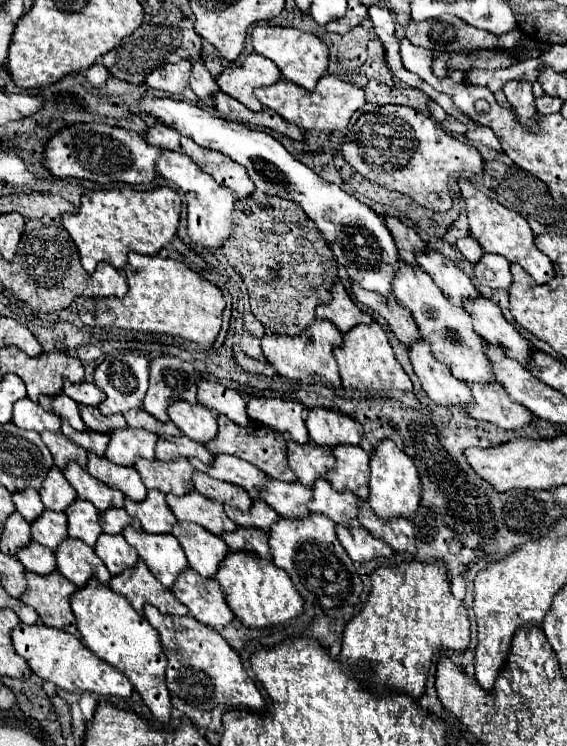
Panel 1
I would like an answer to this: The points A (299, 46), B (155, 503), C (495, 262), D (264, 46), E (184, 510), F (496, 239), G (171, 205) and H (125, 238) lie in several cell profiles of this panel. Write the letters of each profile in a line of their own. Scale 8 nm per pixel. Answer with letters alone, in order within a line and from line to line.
A D
B
C
E
F
G H

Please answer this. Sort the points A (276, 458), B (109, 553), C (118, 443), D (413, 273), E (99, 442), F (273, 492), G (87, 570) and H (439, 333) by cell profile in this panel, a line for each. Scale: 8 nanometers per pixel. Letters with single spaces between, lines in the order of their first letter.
A
B
C
D H
E
F
G

